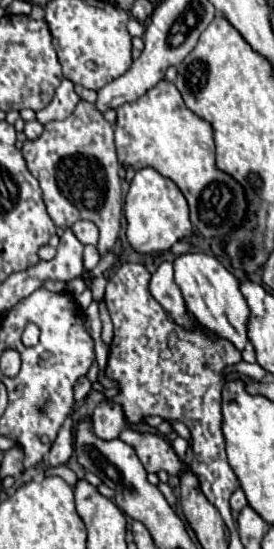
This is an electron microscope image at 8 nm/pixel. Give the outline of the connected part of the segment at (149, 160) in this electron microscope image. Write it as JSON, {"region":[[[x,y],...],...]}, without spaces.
{"region":[[[159,81],[159,85],[155,85],[153,89],[149,89],[143,97],[139,97],[139,99],[133,101],[133,103],[125,103],[125,105],[121,105],[121,107],[117,109],[115,145],[117,145],[119,163],[121,163],[125,169],[127,169],[127,167],[133,167],[135,171],[139,171],[139,169],[151,167],[151,169],[155,169],[157,173],[161,173],[163,177],[171,179],[171,181],[183,191],[183,195],[185,195],[185,199],[187,199],[187,203],[189,203],[189,209],[191,209],[191,221],[193,221],[193,225],[197,227],[197,231],[199,231],[203,237],[223,237],[223,235],[229,233],[235,225],[241,223],[241,219],[243,219],[243,215],[245,215],[245,197],[243,197],[243,189],[241,189],[241,185],[239,185],[235,179],[231,179],[229,175],[221,173],[221,171],[215,167],[215,145],[213,145],[213,131],[211,131],[211,125],[209,125],[207,121],[199,119],[197,115],[193,115],[193,113],[185,107],[185,103],[183,103],[183,99],[181,99],[181,95],[179,95],[179,91],[177,91],[177,87],[175,87],[173,83],[169,83],[169,81]]]}

